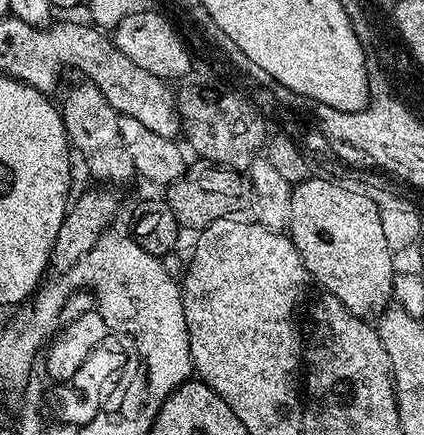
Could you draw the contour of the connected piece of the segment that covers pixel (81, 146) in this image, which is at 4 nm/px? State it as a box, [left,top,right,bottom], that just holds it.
[62,83,137,185]

